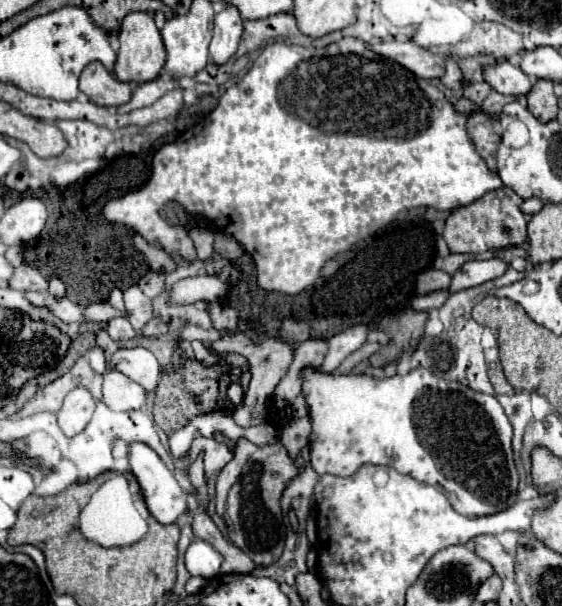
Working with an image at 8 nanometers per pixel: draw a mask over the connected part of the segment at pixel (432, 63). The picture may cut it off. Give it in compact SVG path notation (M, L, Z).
M385 40L379 44L371 44L371 50L399 62L407 70L411 70L419 78L441 78L445 72L445 62L443 56L437 56L411 40L401 42L401 40Z

